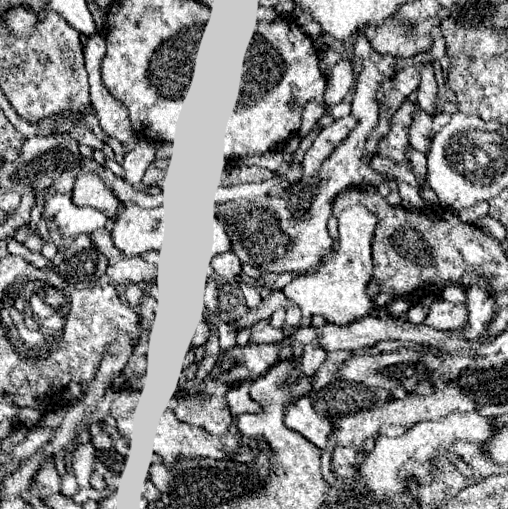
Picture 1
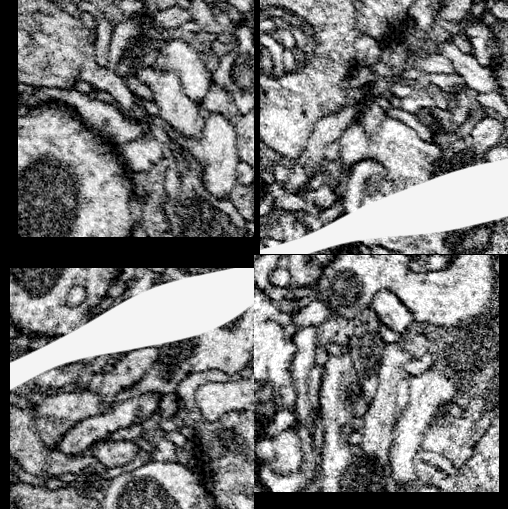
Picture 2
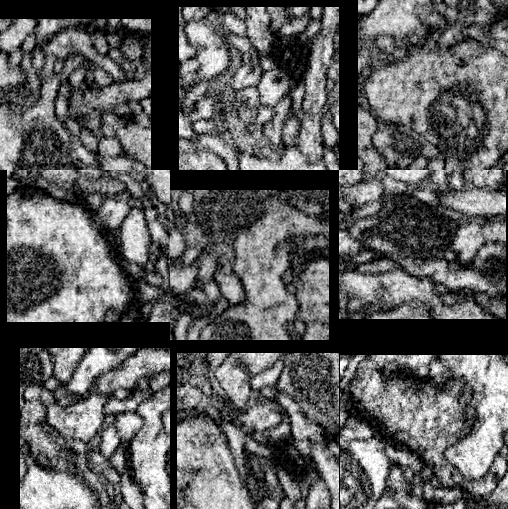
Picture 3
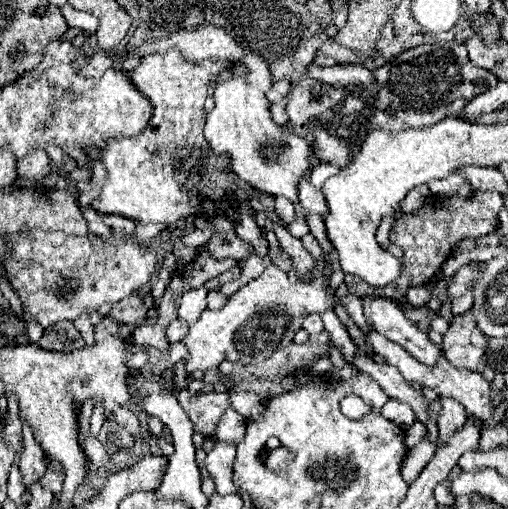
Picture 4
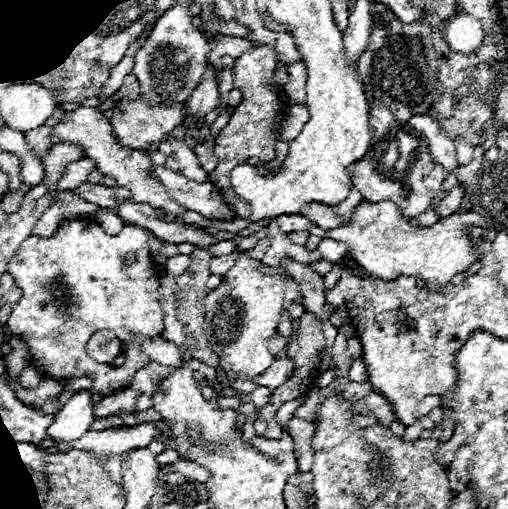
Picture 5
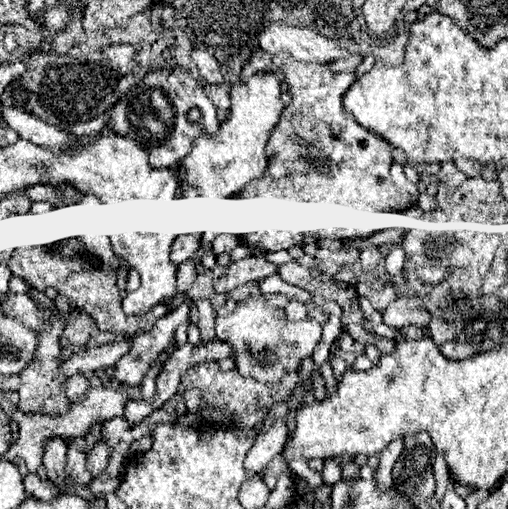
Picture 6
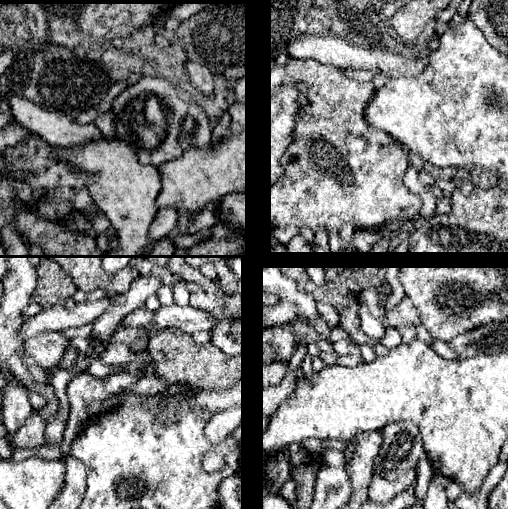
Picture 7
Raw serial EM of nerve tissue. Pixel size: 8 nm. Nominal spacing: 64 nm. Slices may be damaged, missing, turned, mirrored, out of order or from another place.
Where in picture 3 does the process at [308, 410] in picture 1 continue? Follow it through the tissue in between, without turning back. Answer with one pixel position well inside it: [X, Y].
[231, 286]

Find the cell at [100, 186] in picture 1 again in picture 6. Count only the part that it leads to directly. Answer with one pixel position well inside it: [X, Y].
[263, 345]

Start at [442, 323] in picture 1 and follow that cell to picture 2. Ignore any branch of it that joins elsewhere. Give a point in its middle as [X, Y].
[288, 447]

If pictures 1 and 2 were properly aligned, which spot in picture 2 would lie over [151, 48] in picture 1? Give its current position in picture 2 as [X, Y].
[27, 151]

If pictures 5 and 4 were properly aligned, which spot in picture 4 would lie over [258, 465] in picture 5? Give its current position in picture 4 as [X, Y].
[112, 360]

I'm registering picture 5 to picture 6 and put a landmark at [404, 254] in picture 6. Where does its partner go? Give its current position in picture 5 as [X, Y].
[361, 426]

